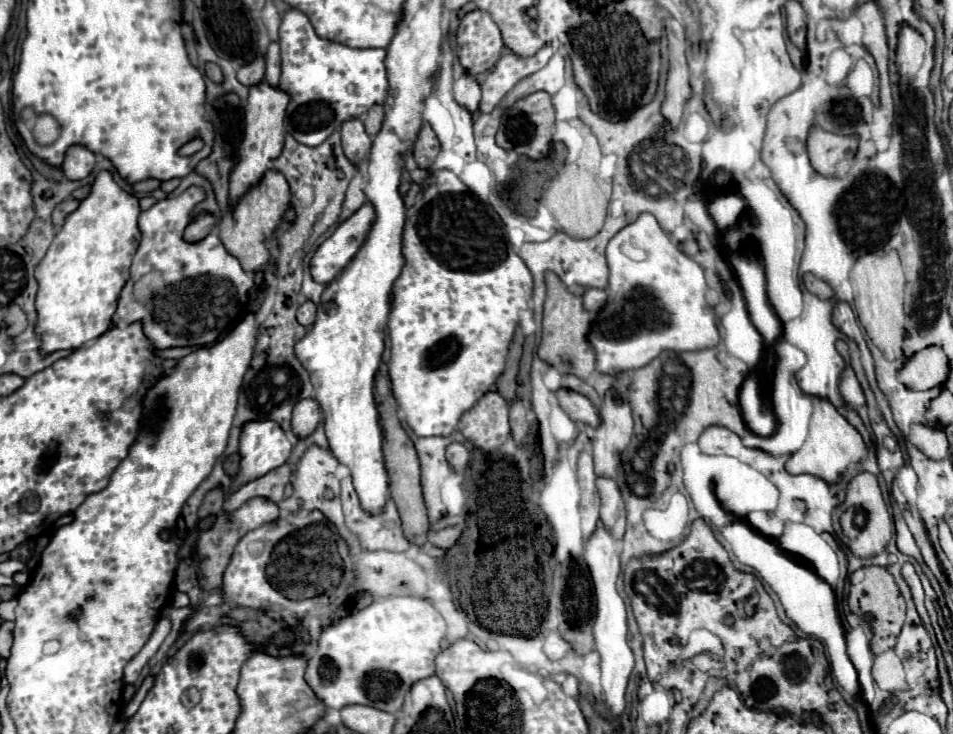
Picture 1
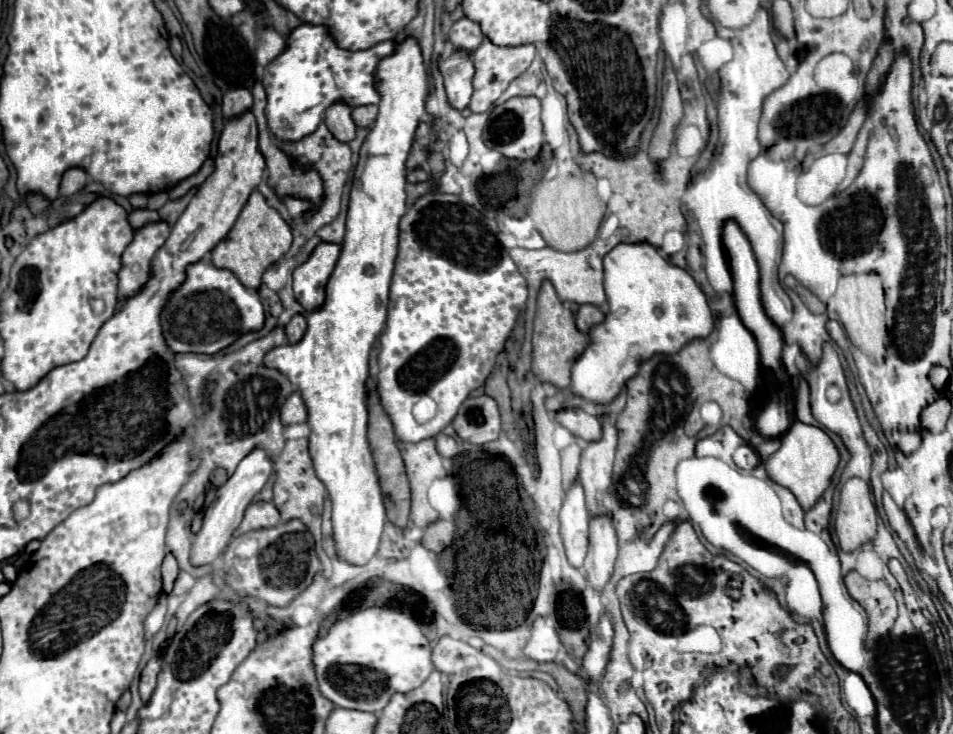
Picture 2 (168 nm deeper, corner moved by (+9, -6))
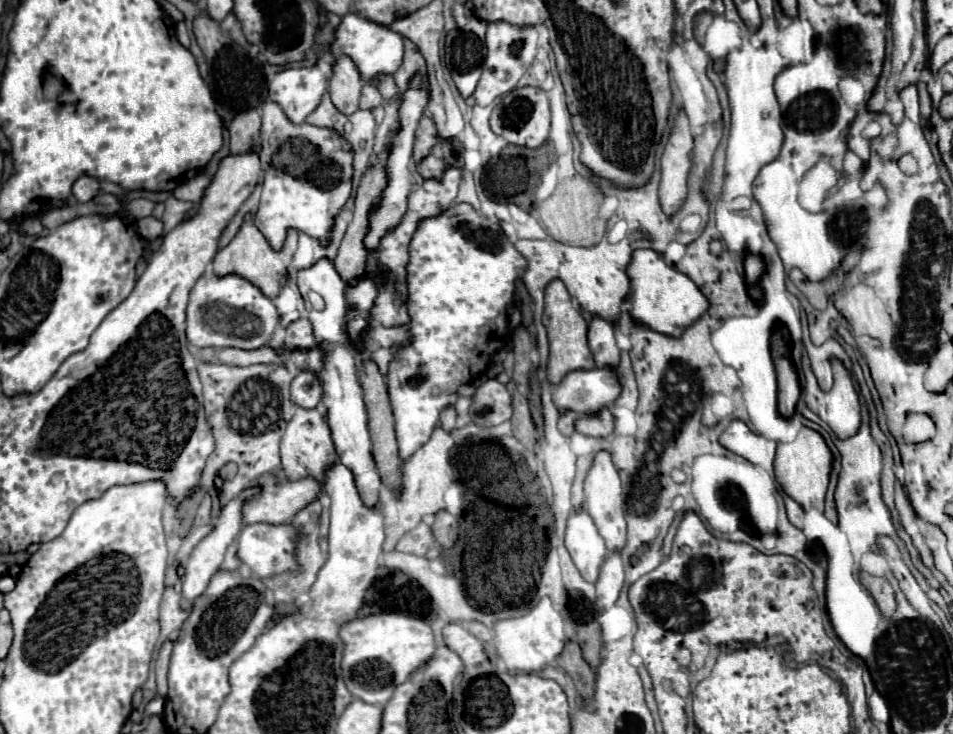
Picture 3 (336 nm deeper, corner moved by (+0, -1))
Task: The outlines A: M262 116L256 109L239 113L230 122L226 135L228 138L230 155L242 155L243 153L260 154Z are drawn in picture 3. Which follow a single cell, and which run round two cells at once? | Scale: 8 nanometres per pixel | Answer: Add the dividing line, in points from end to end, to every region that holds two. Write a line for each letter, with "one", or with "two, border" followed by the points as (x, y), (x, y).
A: one

